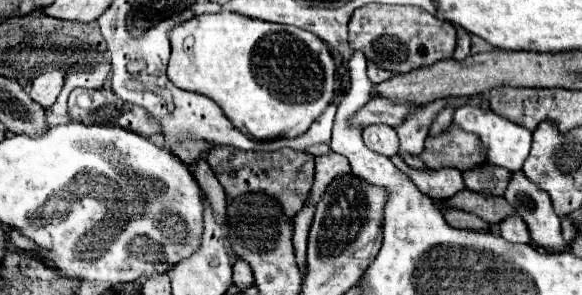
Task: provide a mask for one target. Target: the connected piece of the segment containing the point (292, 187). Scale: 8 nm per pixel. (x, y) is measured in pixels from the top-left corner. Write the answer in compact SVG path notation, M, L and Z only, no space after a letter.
M214 146L206 160L226 190L228 202L246 192L266 192L282 206L284 214L290 218L294 218L302 208L304 198L314 182L314 158L292 148L282 148L276 152L242 152L230 146Z

